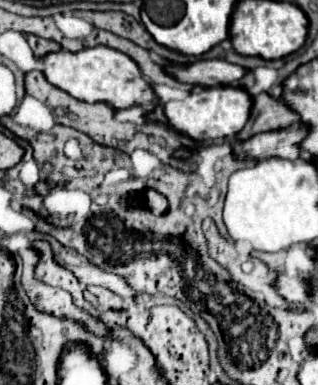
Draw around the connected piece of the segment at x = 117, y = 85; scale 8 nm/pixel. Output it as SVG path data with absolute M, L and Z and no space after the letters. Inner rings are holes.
M106 46L86 48L80 52L60 50L54 54L46 54L42 62L44 62L44 74L48 82L52 82L54 86L58 86L60 90L68 92L78 100L104 102L116 110L126 110L136 106L144 108L152 102L152 108L146 110L146 114L152 114L160 106L160 98L154 92L154 86L144 78L140 66L118 50L112 50Z

